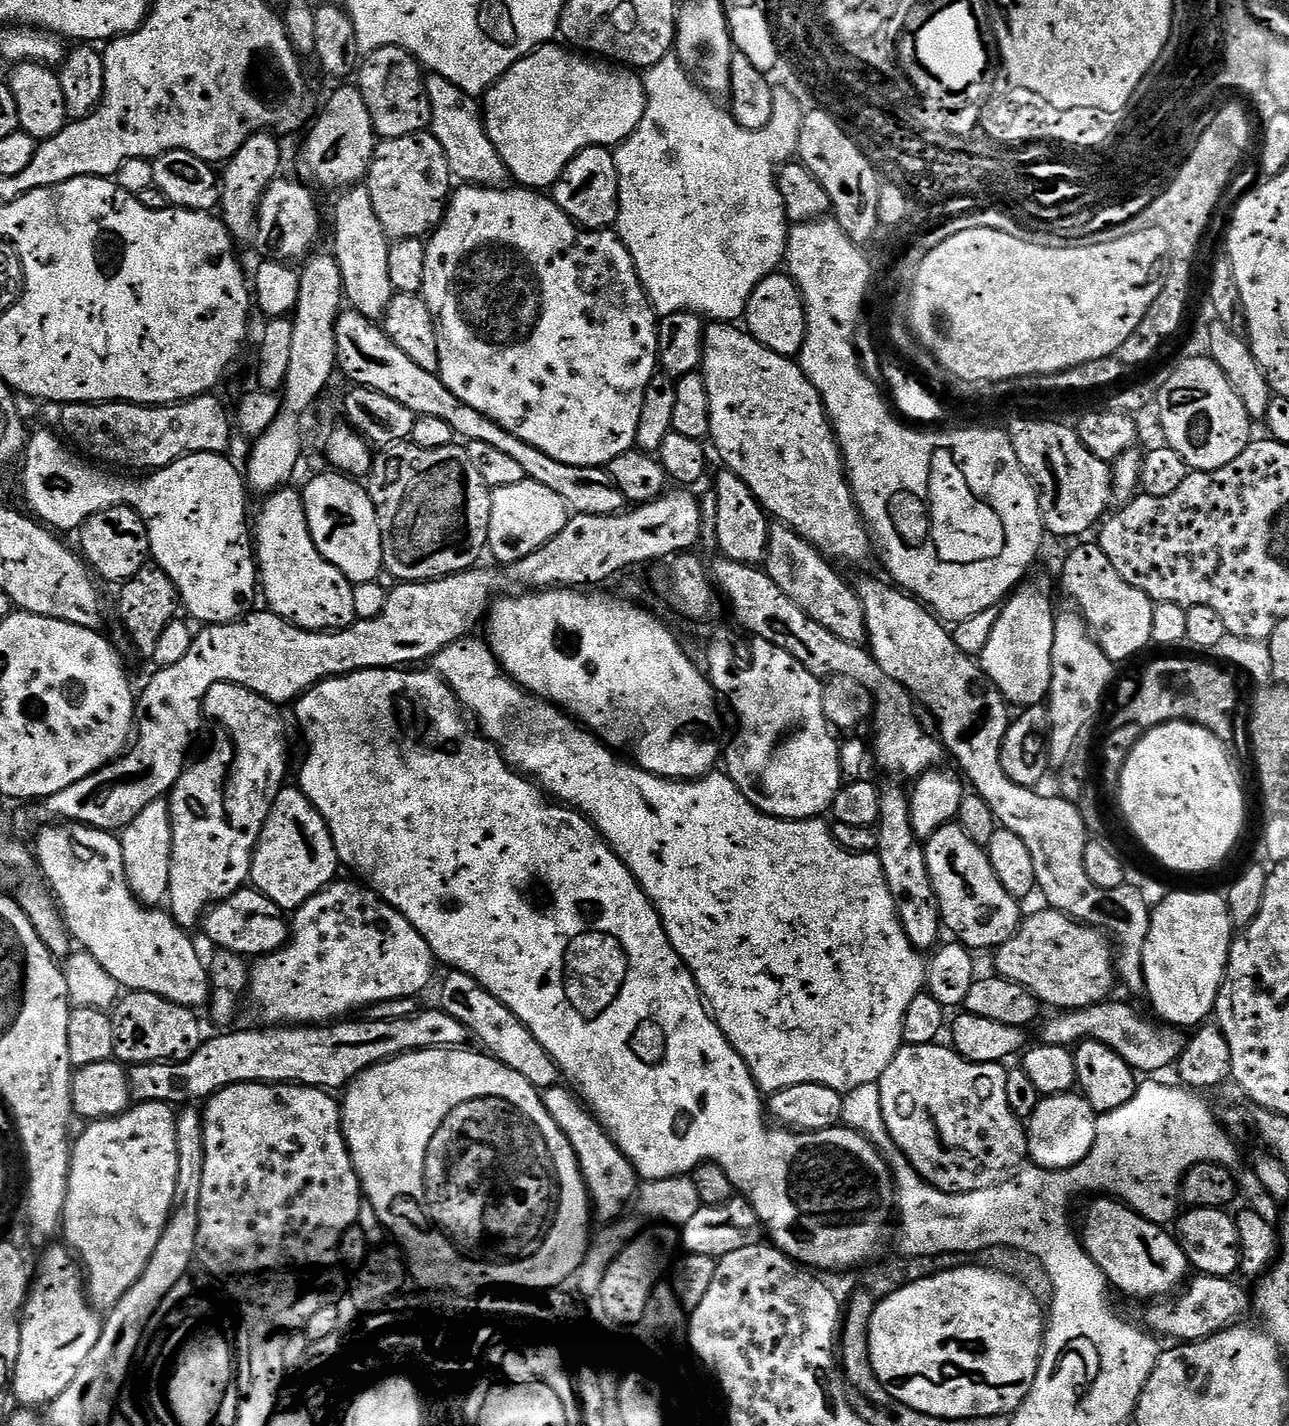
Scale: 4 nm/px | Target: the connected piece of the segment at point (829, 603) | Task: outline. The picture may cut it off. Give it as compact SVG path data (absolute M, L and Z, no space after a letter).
M773 523L768 529L768 541L764 551L762 567L769 578L818 626L826 626L830 634L838 634L851 644L863 645L866 640L864 630L864 611L855 587L847 584L838 573L832 569L833 561L825 557L823 552L815 548L806 538L802 538L788 524Z

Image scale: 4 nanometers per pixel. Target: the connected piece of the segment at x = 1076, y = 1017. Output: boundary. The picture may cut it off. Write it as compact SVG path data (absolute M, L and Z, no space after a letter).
M1113 998L1105 999L1099 1004L1091 1004L1085 1008L1060 1010L1049 1020L1039 1021L1040 1029L1035 1039L1042 1044L1075 1045L1081 1040L1097 1040L1102 1042L1118 1058L1122 1058L1137 1073L1160 1074L1163 1068L1171 1069L1180 1056L1182 1047L1181 1029L1175 1026L1161 1026L1159 1023L1151 1024L1148 1020L1139 1020L1124 1004L1119 1004Z

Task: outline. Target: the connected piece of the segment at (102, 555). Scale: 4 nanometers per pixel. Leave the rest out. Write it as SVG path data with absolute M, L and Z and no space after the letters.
M115 504L90 516L87 522L80 525L78 535L81 548L79 551L89 569L101 581L102 579L117 580L117 582L129 580L134 578L137 570L149 563L148 531L142 518L127 504Z

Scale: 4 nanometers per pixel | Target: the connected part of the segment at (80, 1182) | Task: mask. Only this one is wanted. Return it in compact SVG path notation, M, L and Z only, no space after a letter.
M145 1100L143 1102L136 1102L128 1108L127 1111L120 1112L119 1115L106 1116L100 1120L91 1121L87 1125L88 1129L81 1134L80 1137L75 1137L74 1143L72 1144L72 1160L68 1163L68 1189L66 1190L66 1202L64 1203L64 1218L62 1221L62 1234L64 1232L64 1237L62 1237L63 1243L67 1245L69 1249L78 1257L79 1263L82 1265L83 1275L86 1277L86 1291L88 1293L88 1299L97 1309L107 1310L115 1306L118 1298L122 1296L133 1285L136 1279L140 1277L142 1270L145 1269L145 1262L148 1260L150 1254L153 1253L154 1246L157 1245L158 1238L162 1230L164 1229L166 1221L168 1221L168 1214L172 1209L172 1202L174 1196L174 1182L178 1176L178 1142L176 1141L176 1112L174 1111L173 1105L171 1103L162 1100Z

